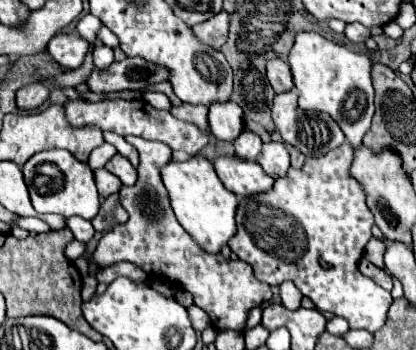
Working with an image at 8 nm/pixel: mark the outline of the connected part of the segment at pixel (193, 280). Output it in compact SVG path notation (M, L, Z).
M126 137L126 141L132 143L140 153L136 185L120 189L120 203L128 211L130 219L126 223L114 225L114 229L100 239L96 251L90 257L78 257L74 261L76 269L82 275L88 275L92 265L108 267L120 261L130 261L150 277L166 279L192 293L194 305L210 315L212 327L242 331L248 309L270 301L270 287L254 277L248 263L240 259L226 261L222 255L208 255L182 229L174 217L168 191L160 177L160 169L172 161L172 149L160 141L146 141L142 137Z

